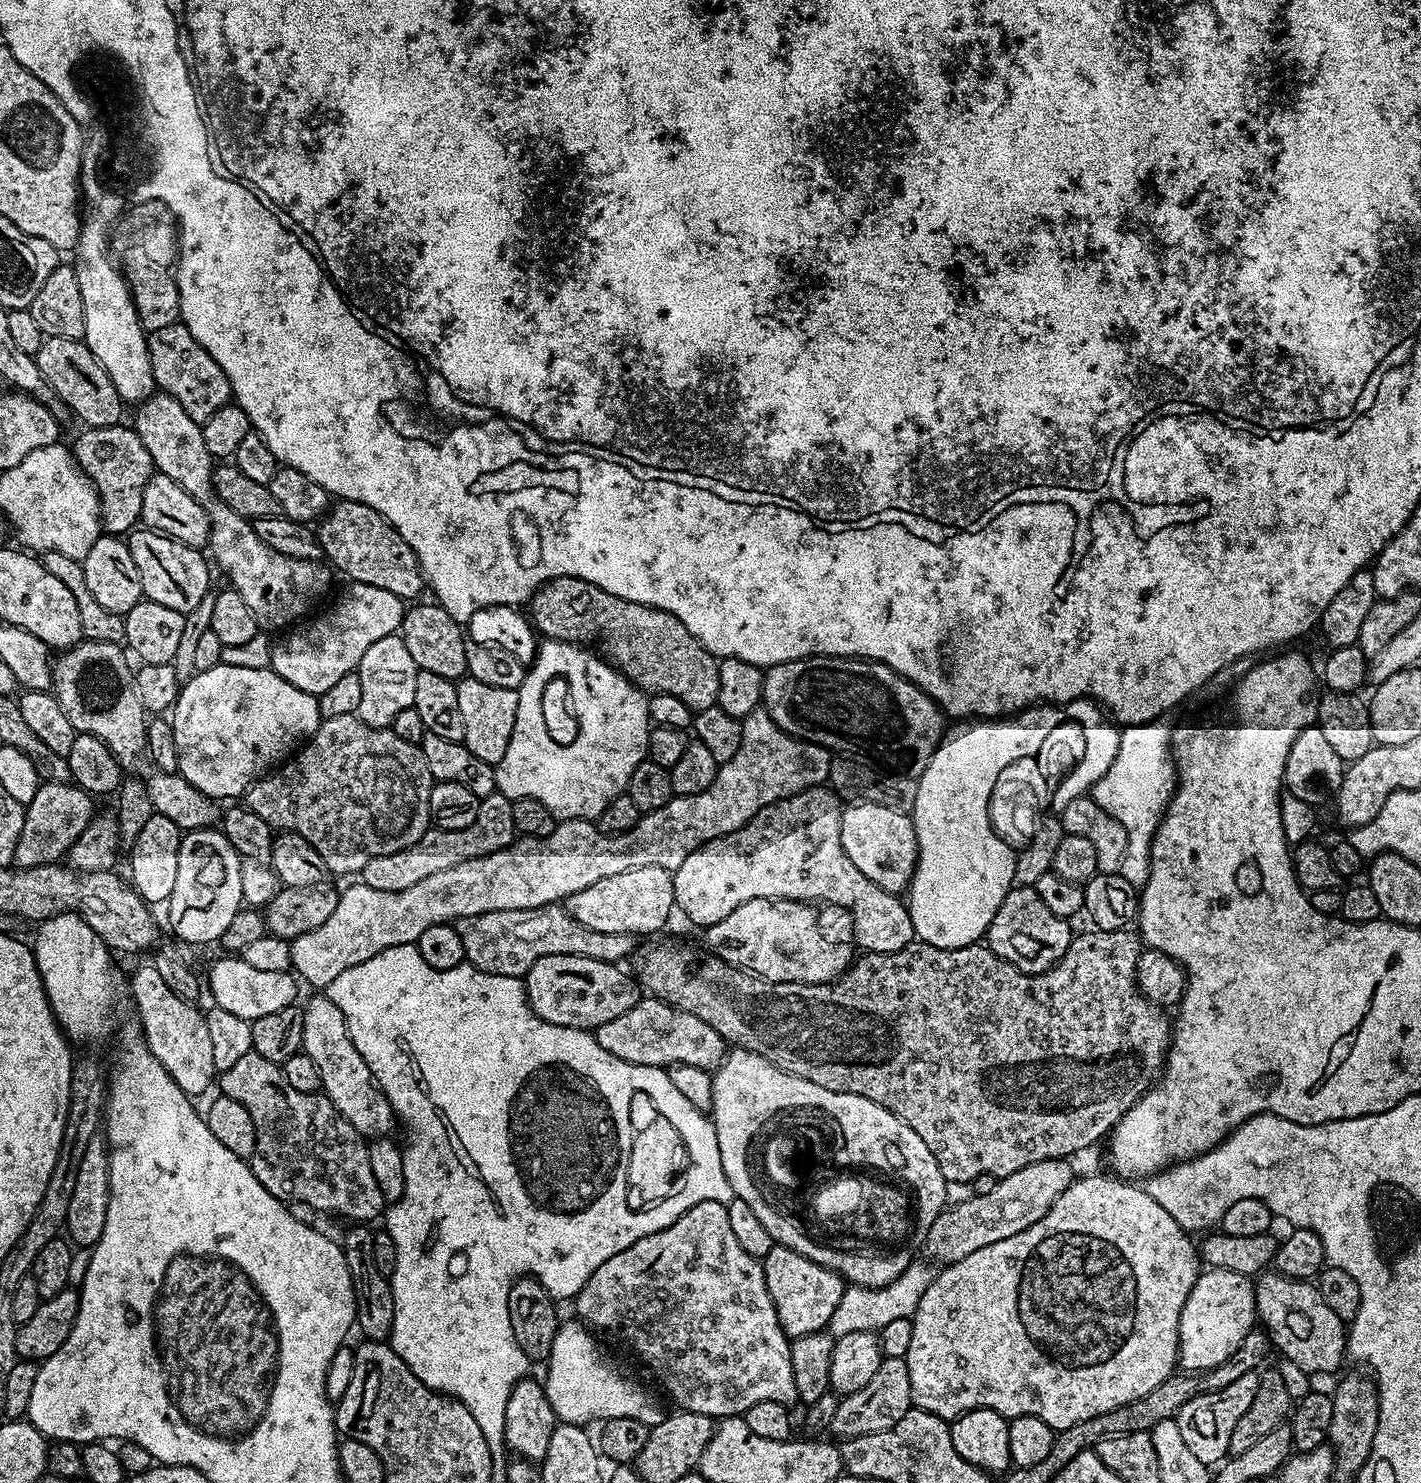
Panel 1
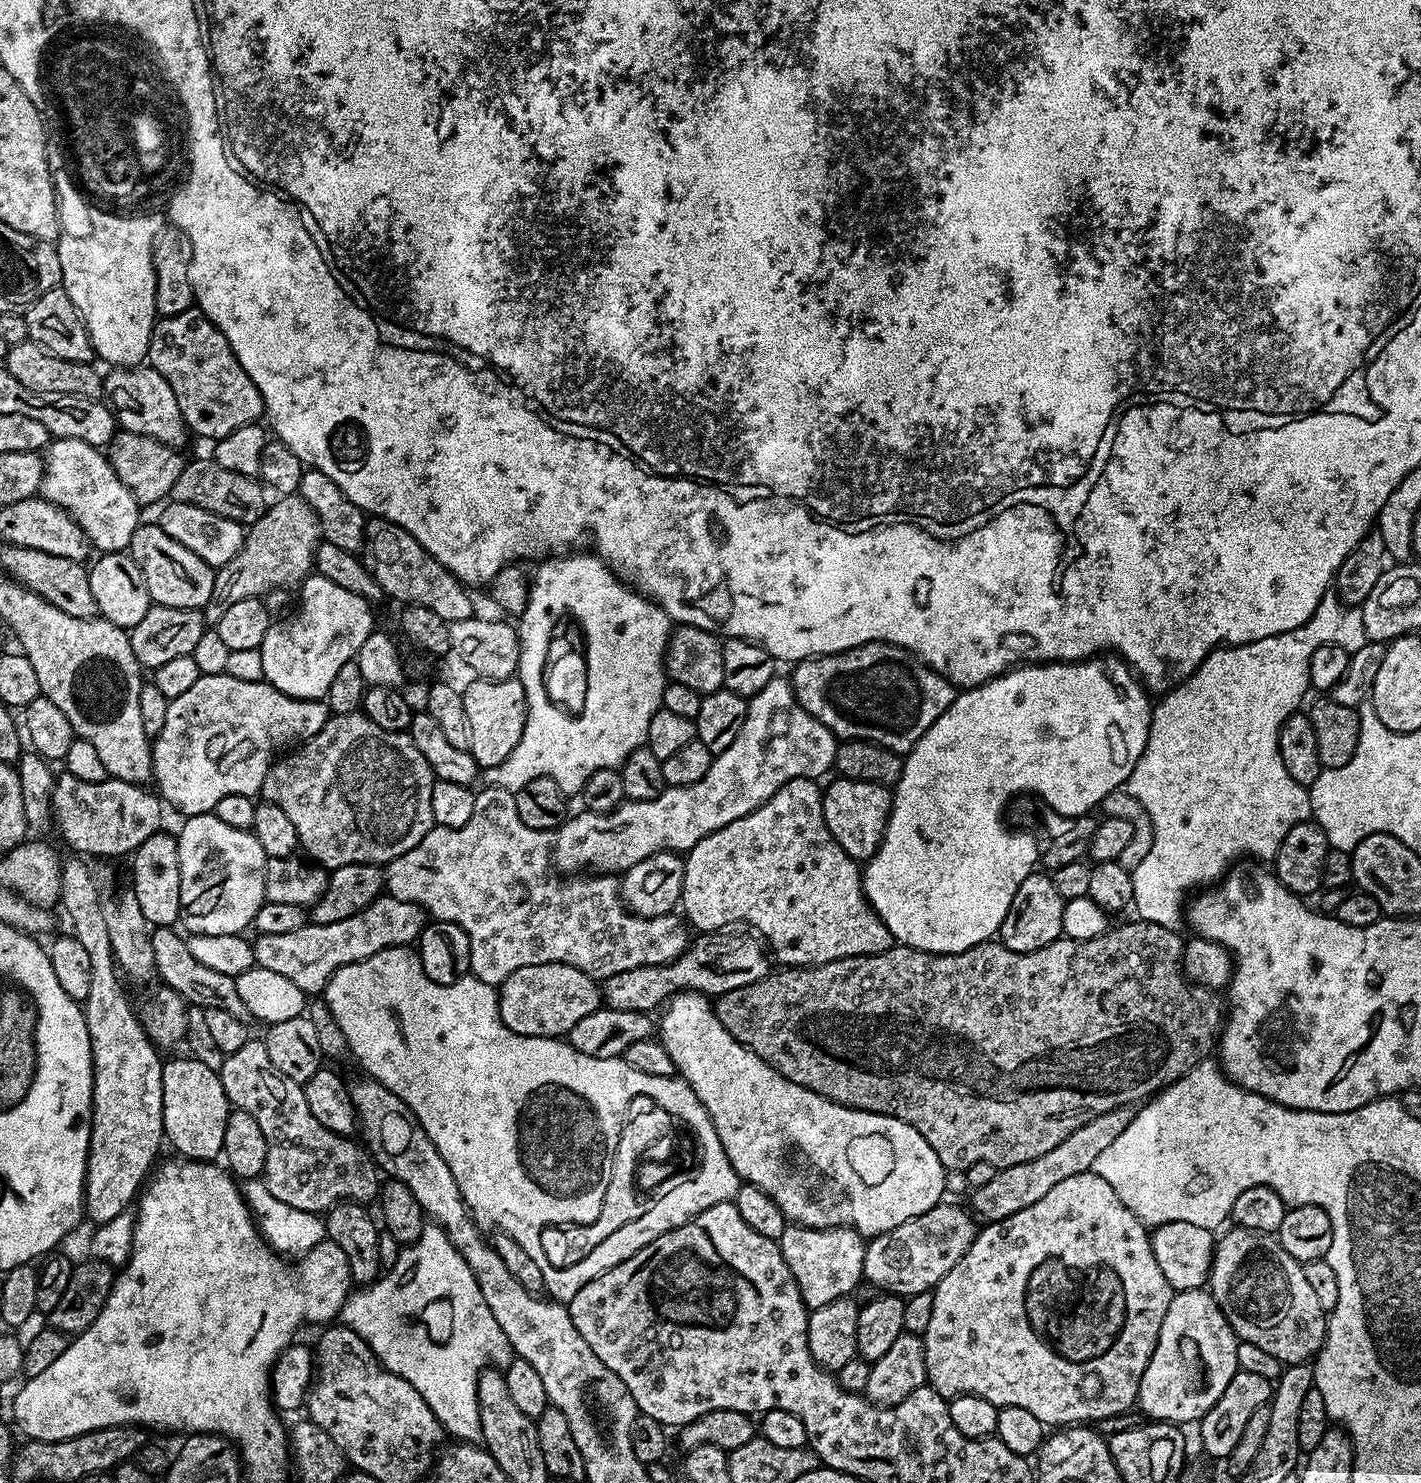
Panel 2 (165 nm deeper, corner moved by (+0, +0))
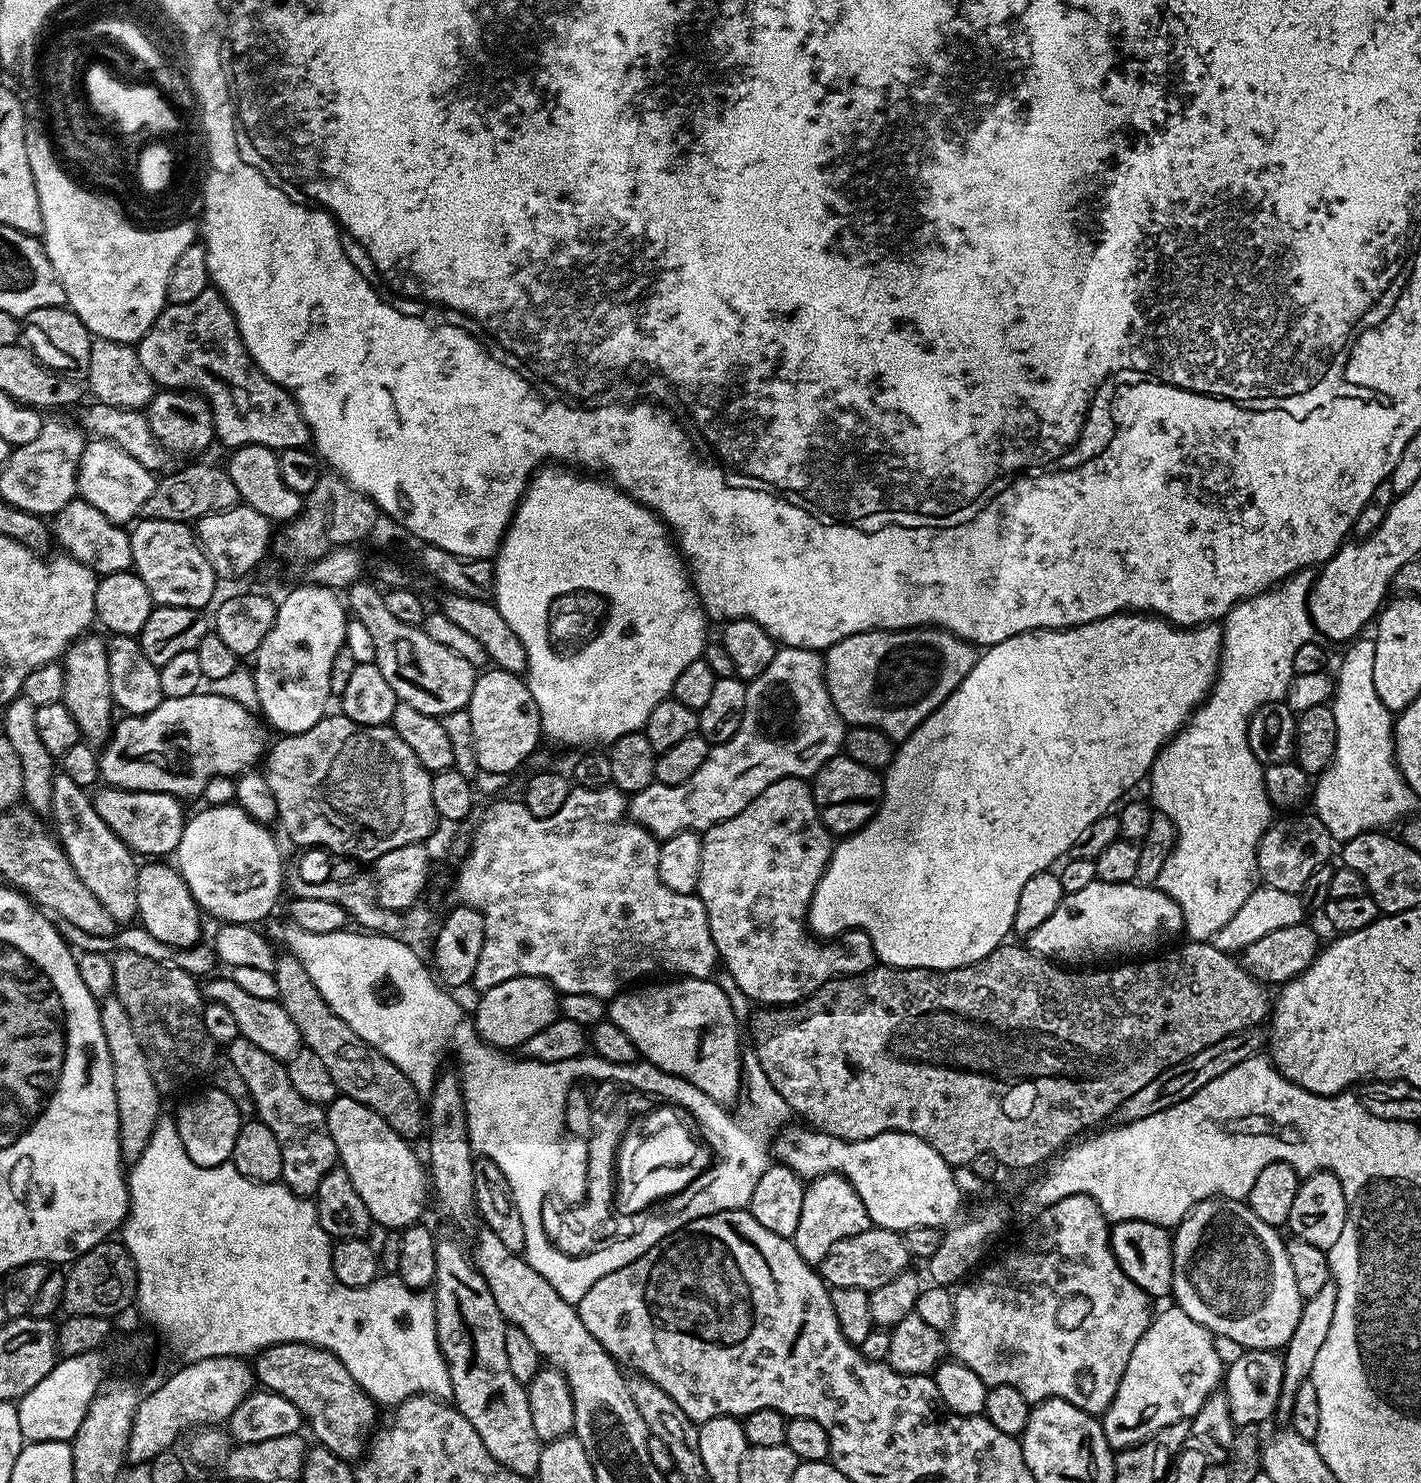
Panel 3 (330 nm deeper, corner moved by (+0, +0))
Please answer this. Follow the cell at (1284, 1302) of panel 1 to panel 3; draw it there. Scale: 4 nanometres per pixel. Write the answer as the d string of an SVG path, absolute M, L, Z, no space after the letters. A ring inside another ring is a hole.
M1213 1198L1196 1203L1188 1215L1175 1225L1172 1232L1172 1290L1170 1296L1171 1299L1176 1299L1173 1300L1175 1307L1190 1314L1190 1318L1194 1318L1194 1322L1198 1322L1216 1336L1234 1338L1234 1342L1238 1342L1246 1350L1253 1348L1282 1350L1285 1348L1290 1342L1290 1334L1294 1334L1294 1326L1298 1326L1298 1318L1302 1314L1305 1297L1298 1294L1298 1282L1294 1282L1294 1266L1290 1266L1288 1246L1285 1237L1282 1238L1280 1235L1281 1233L1277 1229L1262 1222L1262 1218L1258 1218L1258 1214L1254 1214L1254 1210L1250 1210L1247 1203L1241 1202L1239 1199Z

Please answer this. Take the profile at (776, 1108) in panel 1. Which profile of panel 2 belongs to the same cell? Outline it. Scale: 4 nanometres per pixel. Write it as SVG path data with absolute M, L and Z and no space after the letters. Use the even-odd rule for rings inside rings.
M682 991L667 1001L663 1012L664 1017L658 1020L658 1039L666 1046L670 1058L674 1058L674 1066L680 1079L692 1087L694 1094L698 1094L702 1106L706 1106L710 1118L714 1122L714 1130L718 1130L722 1150L726 1150L726 1156L730 1158L730 1166L734 1166L734 1170L740 1175L743 1183L758 1186L758 1190L770 1194L770 1198L774 1198L774 1202L778 1202L785 1221L801 1228L853 1228L861 1236L871 1238L886 1234L890 1230L894 1230L894 1226L902 1226L902 1222L906 1222L918 1214L926 1214L926 1210L941 1203L946 1192L944 1188L946 1169L942 1166L938 1154L934 1154L934 1150L930 1150L930 1142L926 1142L926 1138L922 1138L922 1134L918 1134L918 1130L914 1130L914 1126L886 1114L874 1114L873 1112L863 1112L857 1108L847 1108L845 1104L827 1100L822 1094L818 1094L798 1082L790 1082L782 1074L778 1074L778 1070L770 1067L765 1060L758 1058L758 1054L751 1052L746 1046L742 1046L729 1034L726 1026L722 1026L722 1022L716 1017L715 1007L710 1003L707 995L695 991Z

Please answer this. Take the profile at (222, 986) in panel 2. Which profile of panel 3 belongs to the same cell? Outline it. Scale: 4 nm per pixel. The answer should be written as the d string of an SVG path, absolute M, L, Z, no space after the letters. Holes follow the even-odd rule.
M227 975L220 976L217 980L212 979L208 978L203 981L204 1000L213 1004L221 1004L226 1006L226 1010L231 1010L235 1020L238 1021L238 1030L243 1039L254 1042L258 1050L266 1050L266 1054L270 1054L281 1062L291 1060L292 1055L300 1051L302 1041L298 1034L298 1026L294 1026L294 1021L291 1020L290 1014L286 1014L279 999L254 998L254 994L242 990L242 986L238 986L238 982L234 982Z

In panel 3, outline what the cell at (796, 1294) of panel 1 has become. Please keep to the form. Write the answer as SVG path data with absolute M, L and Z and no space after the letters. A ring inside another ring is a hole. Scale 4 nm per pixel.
M829 1174L815 1177L805 1187L798 1230L790 1239L800 1257L807 1264L816 1266L826 1258L836 1242L842 1242L842 1238L850 1238L854 1234L862 1234L870 1227L873 1227L873 1223L866 1214L866 1206L862 1206L862 1198L858 1198L858 1190L854 1190L852 1183L844 1176Z

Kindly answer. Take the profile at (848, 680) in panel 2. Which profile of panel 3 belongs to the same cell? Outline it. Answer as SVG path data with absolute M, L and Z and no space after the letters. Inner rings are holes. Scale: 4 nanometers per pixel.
M925 626L922 628L898 628L895 630L873 630L870 632L859 632L853 636L842 638L836 644L823 653L824 662L824 684L828 688L828 693L832 699L832 705L838 710L838 714L844 719L845 725L848 726L874 726L882 729L890 739L894 742L905 740L914 729L923 722L935 708L946 699L946 697L957 688L962 682L962 678L966 678L966 674L970 674L970 670L974 670L978 652L968 641L958 638L953 632L946 631L945 628L933 628Z

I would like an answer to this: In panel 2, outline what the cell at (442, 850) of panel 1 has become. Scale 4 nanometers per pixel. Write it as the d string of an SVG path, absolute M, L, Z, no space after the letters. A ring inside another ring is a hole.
M487 786L481 787L481 789L476 792L474 814L470 818L470 822L466 822L466 826L461 828L434 826L422 838L422 842L418 842L418 846L414 846L414 850L406 850L406 854L398 854L398 858L394 858L389 864L383 865L384 887L387 895L398 898L398 902L410 902L411 904L420 905L432 920L454 922L458 926L462 926L462 930L466 930L466 934L470 938L470 950L472 951L471 975L487 984L499 986L503 984L506 978L510 978L510 974L514 970L518 970L522 966L530 966L531 964L569 964L591 976L605 978L620 974L622 971L634 970L635 967L658 967L660 964L670 964L687 951L690 945L690 937L688 938L689 925L676 914L643 917L636 915L634 912L629 912L627 904L624 903L624 897L620 894L620 880L615 875L584 874L579 878L561 878L559 875L556 875L557 877L548 876L551 872L554 872L552 863L553 837L547 832L534 830L530 826L526 826L526 822L522 822L522 818L518 818L518 806L513 793L501 788Z

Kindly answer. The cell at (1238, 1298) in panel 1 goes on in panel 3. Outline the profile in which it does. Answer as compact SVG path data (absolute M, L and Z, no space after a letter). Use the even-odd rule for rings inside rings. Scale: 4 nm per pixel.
M1169 1306L1165 1312L1155 1313L1152 1325L1142 1334L1138 1346L1134 1346L1134 1354L1130 1354L1130 1362L1126 1362L1126 1374L1122 1374L1122 1382L1118 1386L1118 1394L1114 1402L1102 1413L1104 1433L1108 1445L1113 1450L1133 1448L1141 1440L1147 1440L1179 1420L1191 1421L1198 1414L1213 1392L1221 1387L1226 1366L1218 1358L1218 1350L1214 1350L1214 1336L1202 1327L1190 1314L1182 1309Z

